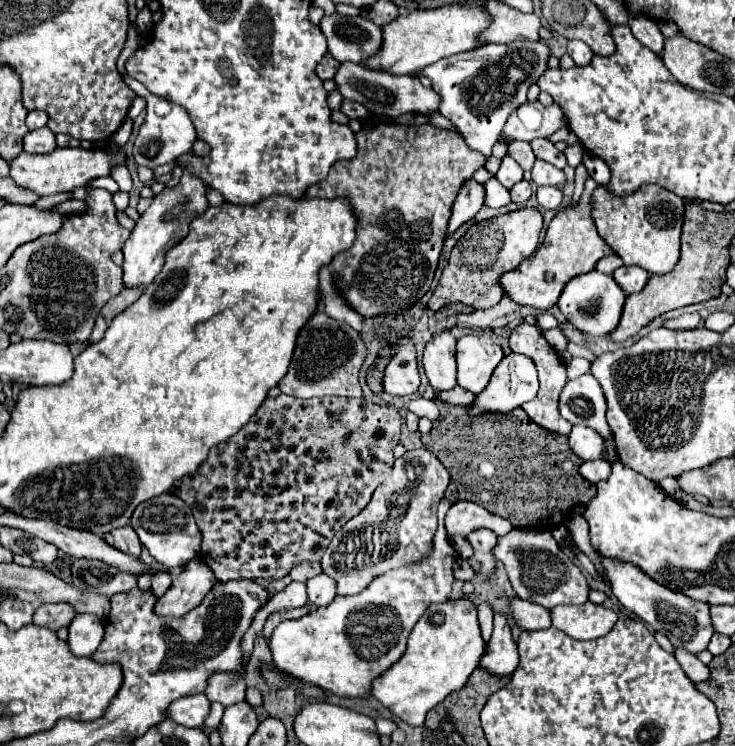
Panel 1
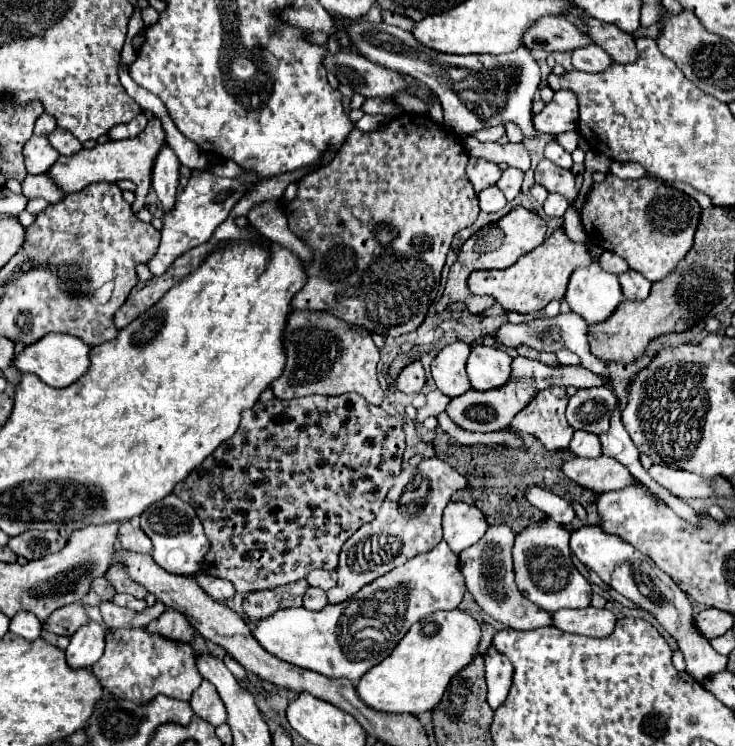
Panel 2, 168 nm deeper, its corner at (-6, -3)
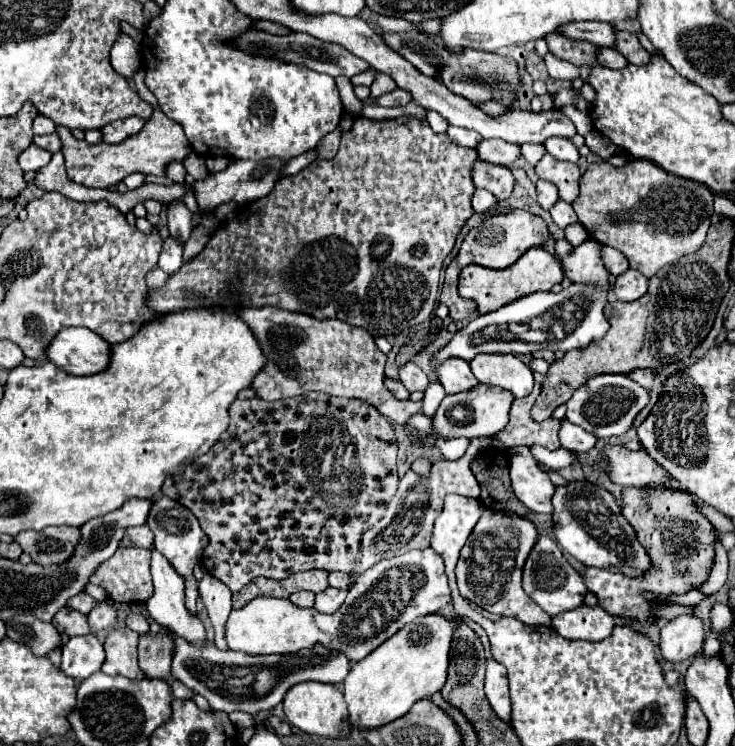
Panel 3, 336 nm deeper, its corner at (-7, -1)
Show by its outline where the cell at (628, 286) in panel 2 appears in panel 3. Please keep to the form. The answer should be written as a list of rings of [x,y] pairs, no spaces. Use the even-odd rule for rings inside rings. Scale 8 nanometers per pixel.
[[[627,270],[615,278],[613,294],[617,296],[617,300],[633,302],[633,300],[639,300],[647,292],[647,284],[649,284],[649,280],[643,274],[639,274],[635,270]]]

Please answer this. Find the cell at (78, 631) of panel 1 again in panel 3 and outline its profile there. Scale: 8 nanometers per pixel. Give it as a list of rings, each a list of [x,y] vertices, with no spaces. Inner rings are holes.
[[[89,632],[85,636],[73,636],[67,644],[63,644],[61,670],[77,682],[83,682],[101,668],[103,660],[103,644],[95,632]]]

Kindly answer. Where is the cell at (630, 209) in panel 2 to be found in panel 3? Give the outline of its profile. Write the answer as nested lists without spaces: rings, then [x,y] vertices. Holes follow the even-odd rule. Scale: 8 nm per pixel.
[[[599,160],[581,176],[581,194],[571,206],[591,238],[617,248],[629,258],[633,270],[651,278],[663,266],[703,246],[713,214],[713,192],[697,182],[671,176],[647,160],[631,160],[621,168]]]

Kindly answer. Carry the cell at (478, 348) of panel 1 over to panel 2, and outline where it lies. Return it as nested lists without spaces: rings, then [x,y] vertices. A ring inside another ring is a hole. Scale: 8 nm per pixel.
[[[472,346],[468,358],[468,378],[476,390],[500,388],[510,380],[512,358],[498,346]]]

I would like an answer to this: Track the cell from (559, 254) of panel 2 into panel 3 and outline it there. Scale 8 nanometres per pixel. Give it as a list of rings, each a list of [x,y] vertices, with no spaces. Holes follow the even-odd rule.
[[[533,246],[515,262],[515,266],[503,268],[503,270],[491,270],[481,268],[477,264],[465,266],[459,276],[459,294],[463,298],[471,298],[477,302],[477,310],[481,314],[487,314],[491,310],[499,310],[501,306],[507,306],[519,298],[525,298],[527,294],[535,292],[549,292],[555,284],[563,282],[563,264],[559,256],[547,252],[543,246]]]

